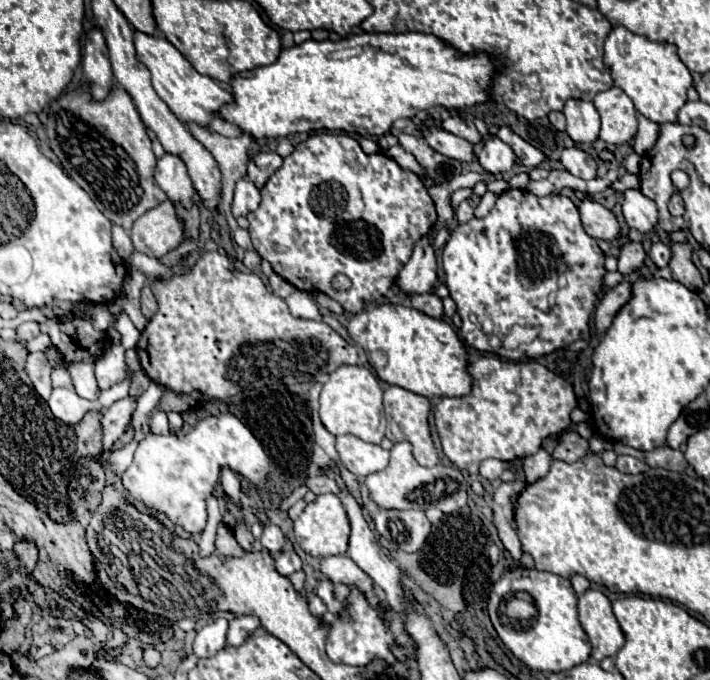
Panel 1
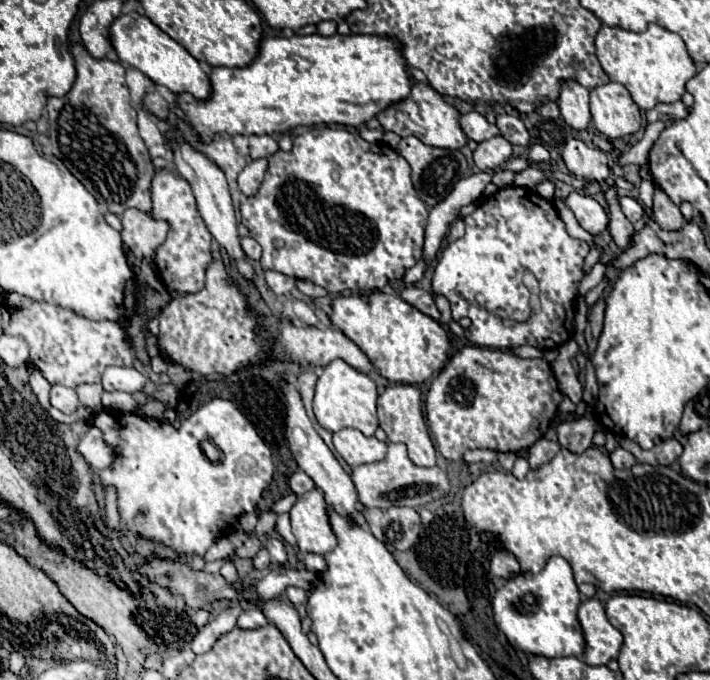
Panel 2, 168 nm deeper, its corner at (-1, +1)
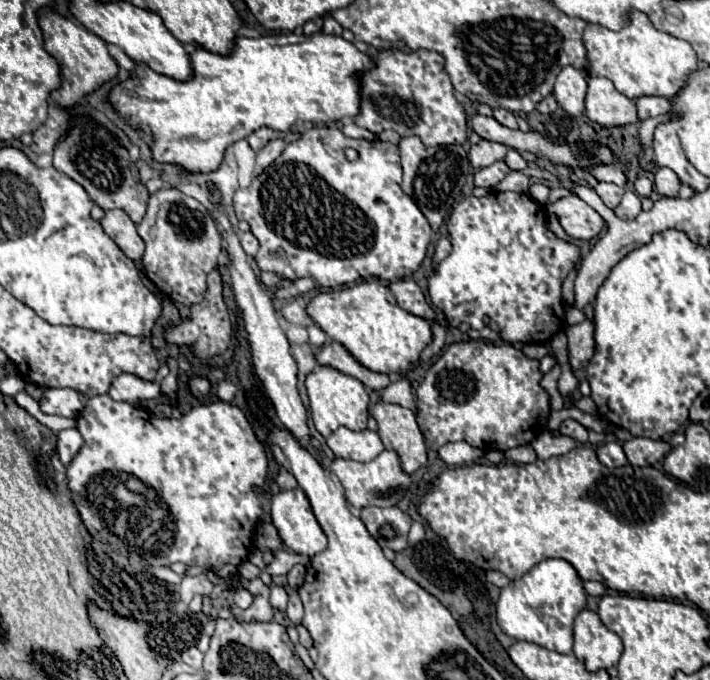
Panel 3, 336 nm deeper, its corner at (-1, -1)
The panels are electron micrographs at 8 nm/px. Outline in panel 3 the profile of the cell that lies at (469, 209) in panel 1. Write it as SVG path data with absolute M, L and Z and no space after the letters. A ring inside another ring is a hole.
M441 236L435 244L435 254L433 254L433 266L437 266L443 258L447 258L451 252L451 242L447 236Z

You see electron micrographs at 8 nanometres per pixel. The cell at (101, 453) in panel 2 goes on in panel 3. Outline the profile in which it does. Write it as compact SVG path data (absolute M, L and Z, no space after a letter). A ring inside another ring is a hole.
M75 428L57 432L57 452L65 466L73 460L73 456L79 452L81 446L83 446L83 438Z

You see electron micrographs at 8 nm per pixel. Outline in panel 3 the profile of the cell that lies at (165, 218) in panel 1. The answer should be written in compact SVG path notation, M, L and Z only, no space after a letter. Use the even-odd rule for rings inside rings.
M107 210L99 224L103 226L105 234L125 252L127 258L139 260L143 256L145 244L137 234L135 224L123 210Z

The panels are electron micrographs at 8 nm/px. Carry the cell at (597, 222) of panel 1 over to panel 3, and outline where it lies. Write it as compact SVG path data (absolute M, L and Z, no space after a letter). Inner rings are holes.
M575 194L559 198L557 202L545 206L545 210L557 216L559 224L573 240L591 240L603 228L603 218Z

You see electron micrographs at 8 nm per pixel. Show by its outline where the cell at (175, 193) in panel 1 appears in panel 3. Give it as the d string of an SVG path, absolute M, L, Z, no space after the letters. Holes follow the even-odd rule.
M163 188L149 198L147 214L137 226L137 234L145 242L141 258L145 274L159 292L185 306L199 304L205 294L205 278L217 266L223 240L205 206L181 190Z

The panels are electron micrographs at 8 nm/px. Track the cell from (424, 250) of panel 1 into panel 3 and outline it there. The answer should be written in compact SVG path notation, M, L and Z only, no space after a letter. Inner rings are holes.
M501 160L501 162L493 162L487 168L481 168L475 172L475 186L483 186L483 188L493 188L501 178L505 178L505 174L509 174L511 168Z

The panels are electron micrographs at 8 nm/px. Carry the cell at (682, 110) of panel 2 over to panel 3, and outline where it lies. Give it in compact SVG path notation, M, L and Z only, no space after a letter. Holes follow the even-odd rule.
M641 96L641 98L635 98L635 106L637 106L637 112L639 112L641 120L651 118L651 116L659 116L659 114L671 110L669 100L661 98L661 96Z

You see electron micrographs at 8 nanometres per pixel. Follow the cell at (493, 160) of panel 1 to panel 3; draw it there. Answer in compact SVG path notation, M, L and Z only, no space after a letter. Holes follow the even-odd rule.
M479 140L477 144L471 146L469 150L469 160L475 168L485 168L497 160L503 160L507 154L505 146L499 142L489 142L489 140Z

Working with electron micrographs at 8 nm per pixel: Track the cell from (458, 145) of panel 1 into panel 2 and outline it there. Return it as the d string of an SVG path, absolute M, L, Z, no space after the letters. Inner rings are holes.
M413 82L411 96L399 104L385 108L377 118L385 130L391 130L399 136L409 136L409 134L413 136L415 134L427 146L461 150L467 144L467 136L463 134L463 130L457 122L459 112L451 104L447 104L439 92L435 92L431 86L425 86L421 82Z

